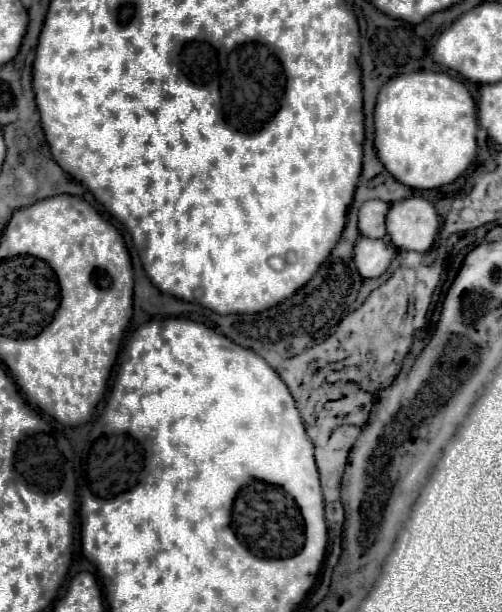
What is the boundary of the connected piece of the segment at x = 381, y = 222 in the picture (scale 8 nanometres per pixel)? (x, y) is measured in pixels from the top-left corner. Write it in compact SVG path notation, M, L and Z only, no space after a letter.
M373 199L365 201L359 209L359 231L369 239L385 237L385 215L389 211L389 203Z

